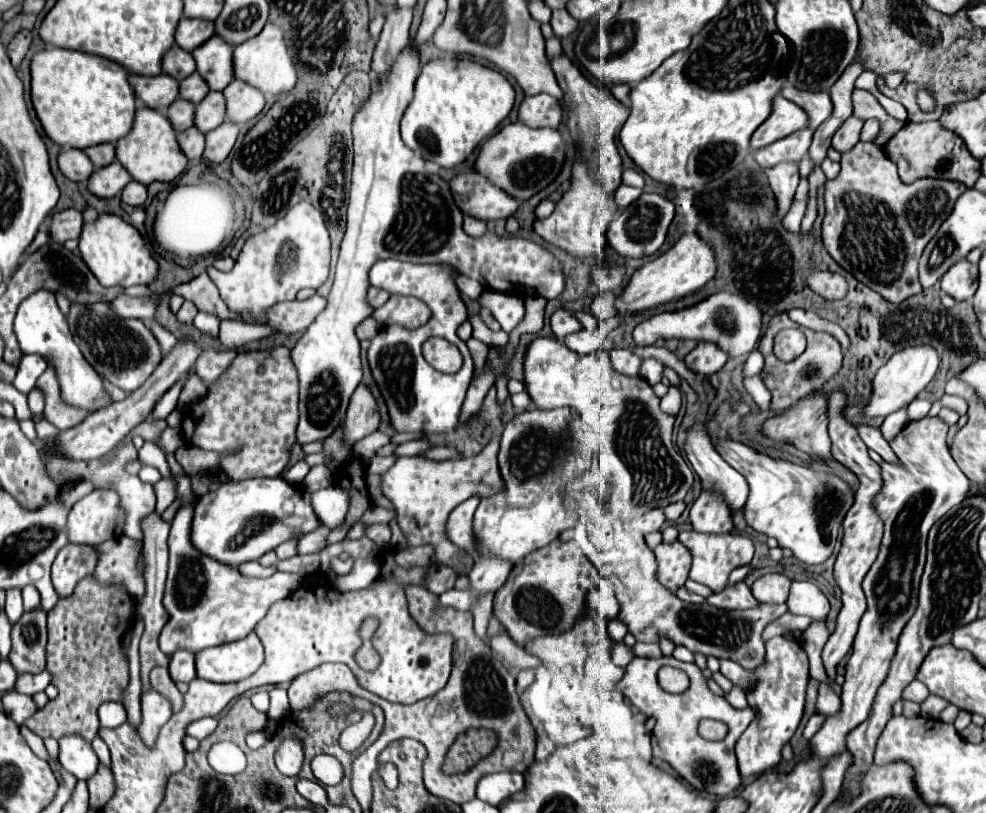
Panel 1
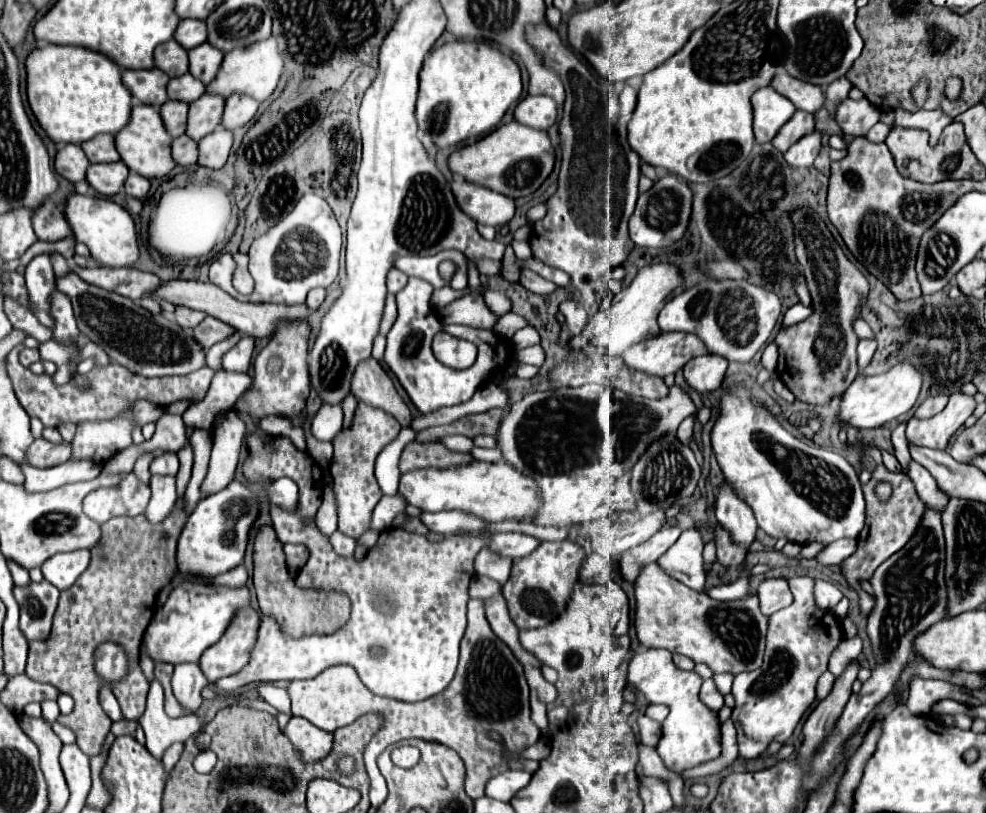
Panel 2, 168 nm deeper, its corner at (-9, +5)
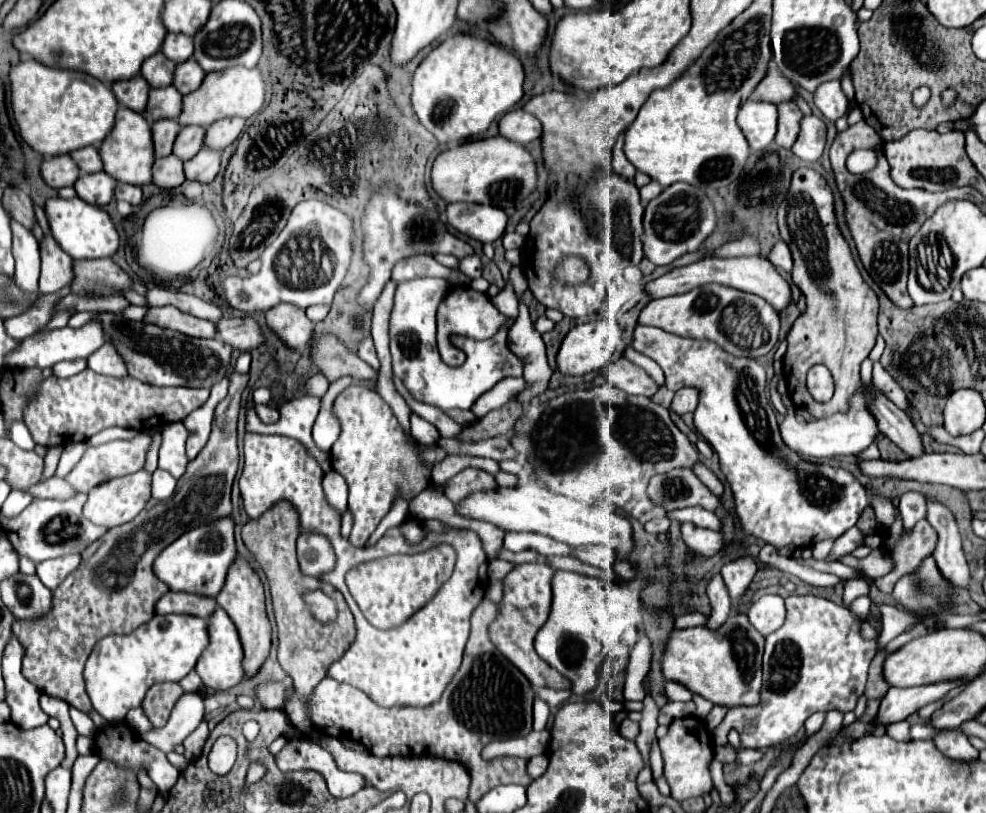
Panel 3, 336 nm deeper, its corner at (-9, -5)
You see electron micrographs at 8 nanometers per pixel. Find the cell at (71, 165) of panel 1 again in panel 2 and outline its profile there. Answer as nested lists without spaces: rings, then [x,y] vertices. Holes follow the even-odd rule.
[[[65,145],[63,149],[59,149],[59,153],[55,157],[57,173],[73,183],[85,181],[85,173],[87,173],[89,165],[91,163],[89,163],[87,155],[83,153],[81,145]]]

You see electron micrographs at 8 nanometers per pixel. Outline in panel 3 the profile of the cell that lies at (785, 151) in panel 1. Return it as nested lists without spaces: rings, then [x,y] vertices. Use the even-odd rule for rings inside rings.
[[[793,101],[779,103],[777,111],[779,111],[779,129],[775,135],[775,143],[779,143],[779,147],[791,149],[791,145],[795,143],[799,135],[799,121],[803,113],[799,111],[799,107]]]

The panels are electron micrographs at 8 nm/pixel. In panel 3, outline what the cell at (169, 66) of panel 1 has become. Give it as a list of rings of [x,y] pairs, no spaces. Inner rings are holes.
[[[157,51],[155,55],[147,57],[141,65],[141,75],[145,77],[145,81],[155,89],[155,87],[167,87],[173,81],[173,71],[175,71],[175,63],[171,63],[161,51]]]

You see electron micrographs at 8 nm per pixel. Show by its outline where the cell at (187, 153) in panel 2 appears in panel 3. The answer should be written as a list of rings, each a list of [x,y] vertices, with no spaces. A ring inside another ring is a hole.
[[[175,155],[163,157],[163,159],[155,159],[153,163],[153,183],[161,189],[173,189],[179,187],[185,181],[183,175],[183,161],[177,159]]]

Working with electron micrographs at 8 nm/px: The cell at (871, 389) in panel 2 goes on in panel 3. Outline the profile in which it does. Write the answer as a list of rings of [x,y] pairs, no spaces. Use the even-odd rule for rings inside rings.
[[[866,358],[861,365],[861,389],[857,391],[857,395],[851,397],[851,405],[847,413],[837,413],[831,417],[823,417],[823,419],[813,419],[807,423],[799,423],[795,419],[794,405],[788,395],[782,395],[782,400],[787,408],[787,417],[785,421],[779,425],[781,429],[781,437],[783,443],[799,453],[799,455],[809,455],[809,457],[819,457],[819,459],[833,459],[833,457],[845,457],[845,455],[859,455],[863,449],[867,449],[875,437],[879,435],[877,423],[871,417],[871,413],[867,411],[867,403],[863,397],[863,387],[872,383],[873,362]]]

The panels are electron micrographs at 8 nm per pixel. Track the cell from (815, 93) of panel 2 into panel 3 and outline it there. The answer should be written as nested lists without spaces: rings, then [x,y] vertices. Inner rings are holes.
[[[769,69],[767,75],[759,81],[755,91],[749,99],[753,101],[769,101],[769,103],[783,103],[791,101],[795,95],[795,87],[785,79],[785,75],[777,69]]]

